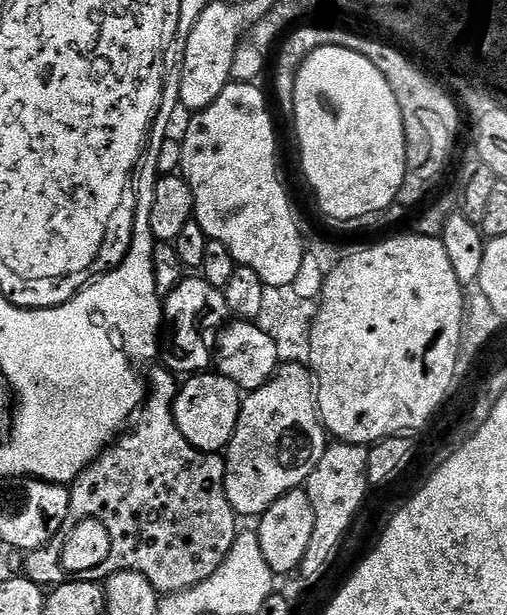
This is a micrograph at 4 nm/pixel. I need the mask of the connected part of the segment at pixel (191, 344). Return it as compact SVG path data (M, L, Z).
M186 276L177 284L175 291L163 298L163 365L170 373L203 373L214 364L214 350L210 342L209 345L205 342L205 316L208 313L209 325L213 331L220 330L230 316L224 292L207 283L204 276Z

